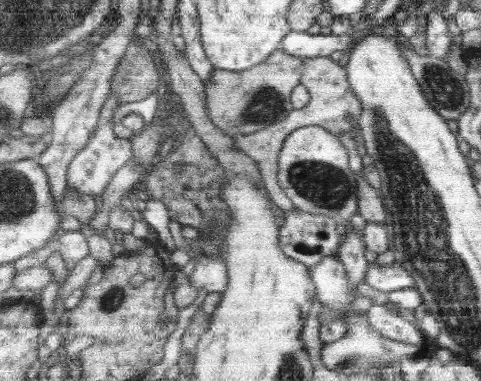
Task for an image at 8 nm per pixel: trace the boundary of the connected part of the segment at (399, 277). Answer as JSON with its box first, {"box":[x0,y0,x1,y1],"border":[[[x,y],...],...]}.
{"box":[364,263,414,292],"border":[[[369,263],[364,284],[381,292],[393,292],[414,286],[413,277],[399,264],[376,265]]]}

